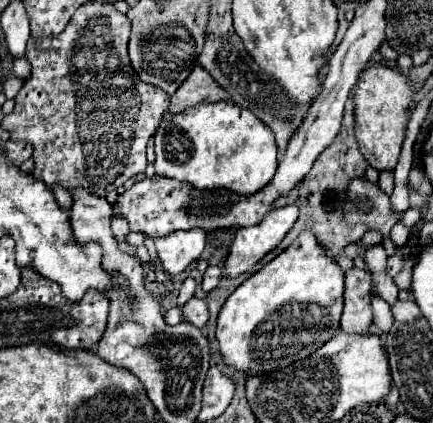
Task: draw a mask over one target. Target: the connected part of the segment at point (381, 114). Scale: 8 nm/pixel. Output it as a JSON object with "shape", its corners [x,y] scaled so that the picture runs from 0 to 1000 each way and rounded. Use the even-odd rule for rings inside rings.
{"shape":[[[866,149],[834,173],[820,210],[820,319],[838,371],[871,404],[908,404],[921,381],[926,343],[940,314],[940,262],[954,243],[954,210],[935,177]]]}

